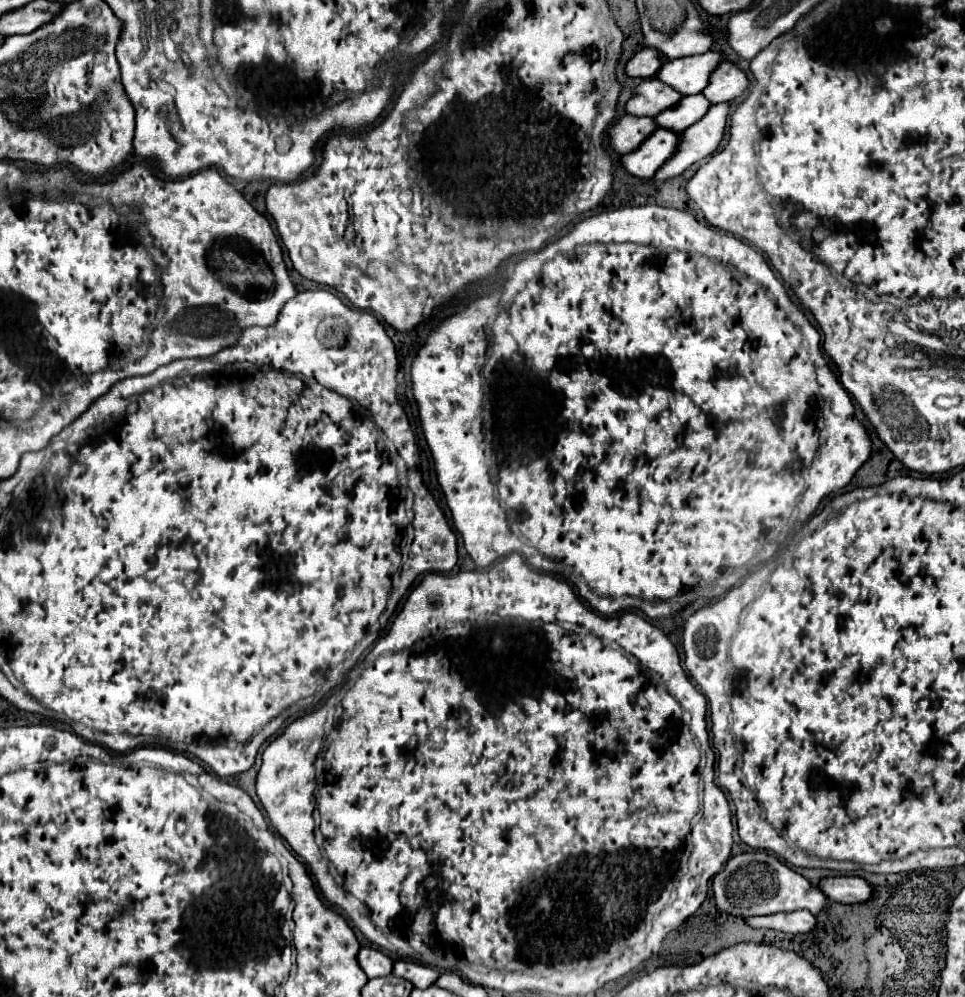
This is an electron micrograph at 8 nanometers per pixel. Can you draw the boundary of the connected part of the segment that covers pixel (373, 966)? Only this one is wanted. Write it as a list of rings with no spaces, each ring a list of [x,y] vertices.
[[[360,948],[358,964],[366,972],[368,978],[388,976],[388,974],[392,974],[392,966],[394,966],[392,958],[376,948]]]

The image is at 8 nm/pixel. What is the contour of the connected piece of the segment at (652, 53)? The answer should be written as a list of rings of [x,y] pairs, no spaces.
[[[642,48],[626,62],[624,70],[630,78],[652,78],[662,64],[664,64],[664,58],[658,54],[658,50]]]

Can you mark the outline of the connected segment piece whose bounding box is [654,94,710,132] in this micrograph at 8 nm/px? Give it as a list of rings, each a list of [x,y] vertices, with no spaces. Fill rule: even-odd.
[[[702,94],[682,96],[682,102],[678,102],[678,106],[672,106],[670,110],[662,110],[662,114],[656,114],[654,124],[656,128],[682,132],[694,122],[698,122],[698,118],[702,118],[708,112],[708,108],[710,102]]]

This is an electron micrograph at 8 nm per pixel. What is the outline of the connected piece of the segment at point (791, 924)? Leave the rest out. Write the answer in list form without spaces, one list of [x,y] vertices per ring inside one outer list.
[[[798,910],[798,912],[780,912],[770,916],[748,918],[746,924],[750,928],[770,928],[770,930],[780,930],[790,934],[804,934],[816,926],[816,918],[806,910]]]

